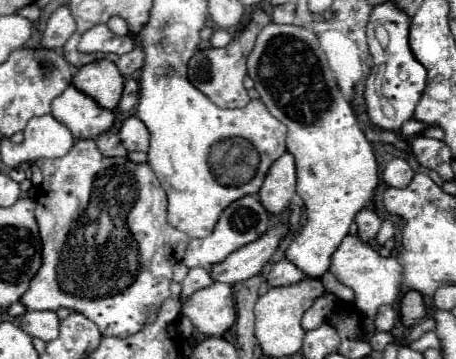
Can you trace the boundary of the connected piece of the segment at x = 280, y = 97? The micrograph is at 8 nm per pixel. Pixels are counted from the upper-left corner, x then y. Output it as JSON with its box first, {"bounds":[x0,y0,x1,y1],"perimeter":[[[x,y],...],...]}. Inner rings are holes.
{"bounds":[247,23,377,279],"perimeter":[[[269,23],[257,35],[247,59],[255,91],[273,117],[287,125],[287,151],[295,157],[297,195],[307,209],[307,225],[285,249],[285,259],[307,277],[319,279],[329,271],[331,255],[341,245],[355,215],[373,203],[377,161],[361,125],[339,91],[317,35],[297,25]]]}

